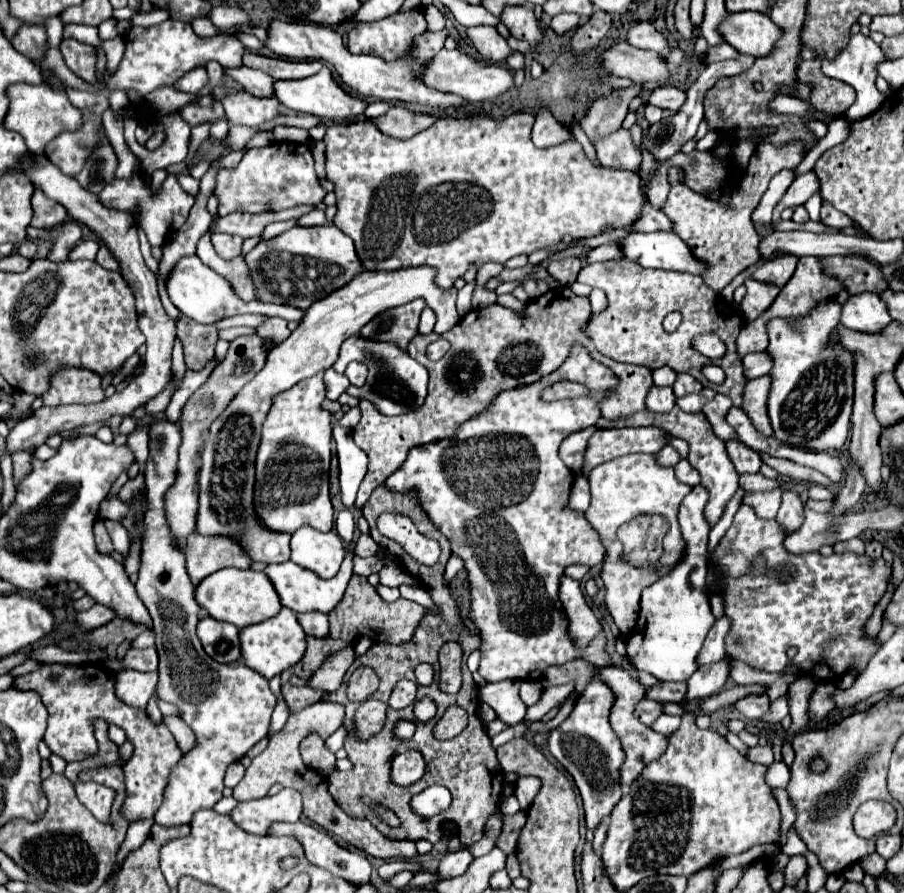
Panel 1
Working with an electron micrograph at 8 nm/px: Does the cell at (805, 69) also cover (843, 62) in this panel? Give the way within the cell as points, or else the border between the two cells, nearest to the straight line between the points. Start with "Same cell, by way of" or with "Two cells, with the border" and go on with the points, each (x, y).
Two cells, with the border (801, 60), (818, 60), (821, 63), (821, 70), (824, 75), (843, 81), (855, 89), (855, 94), (857, 94), (855, 100)

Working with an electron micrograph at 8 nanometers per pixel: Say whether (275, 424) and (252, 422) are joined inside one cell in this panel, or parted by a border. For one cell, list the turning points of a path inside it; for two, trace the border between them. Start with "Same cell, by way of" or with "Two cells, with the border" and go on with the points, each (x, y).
Two cells, with the border (255, 477), (255, 464), (261, 441), (262, 427), (270, 412), (275, 396), (278, 396), (281, 392), (288, 391), (296, 383), (306, 379)

